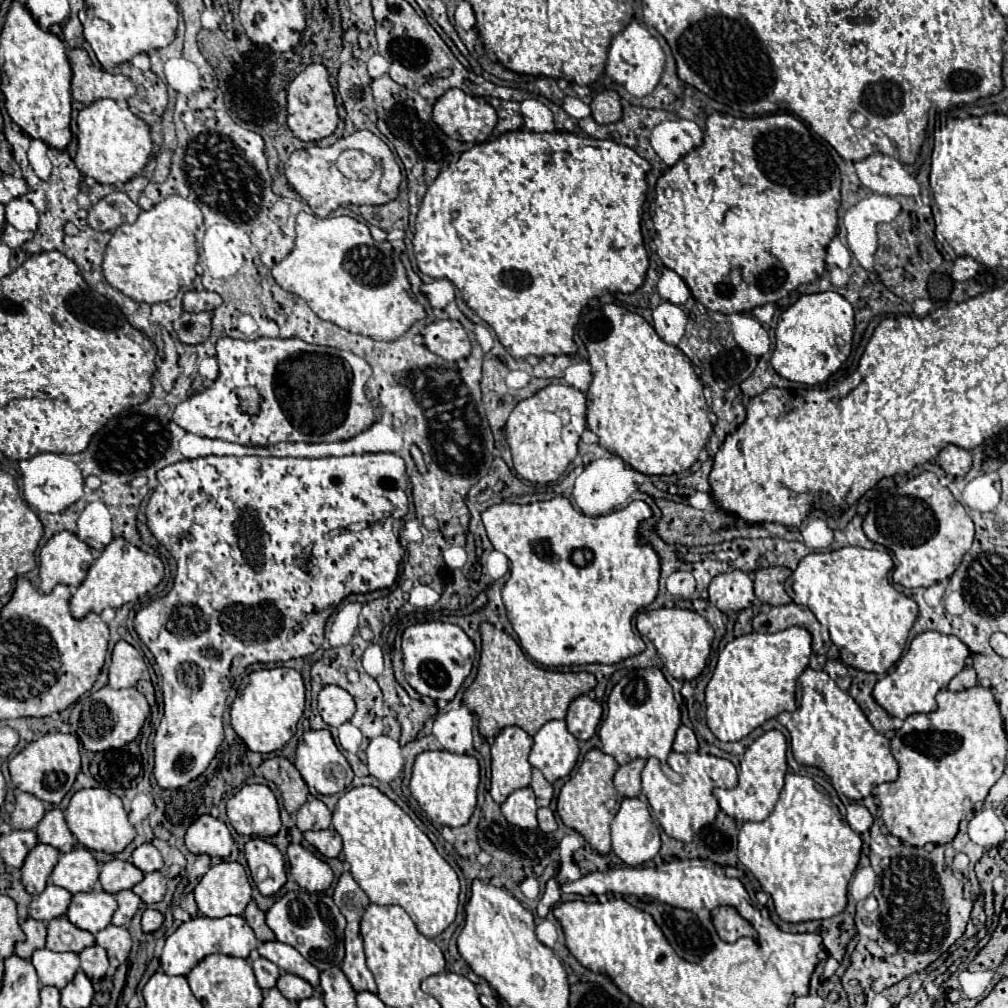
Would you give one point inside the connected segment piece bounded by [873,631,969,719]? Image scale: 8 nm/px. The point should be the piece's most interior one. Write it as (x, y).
(932, 660)

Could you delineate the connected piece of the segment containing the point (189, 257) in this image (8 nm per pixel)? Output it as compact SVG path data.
M177 195L167 197L151 211L143 211L137 223L121 225L113 231L103 259L105 279L133 301L163 303L173 299L179 289L189 287L197 277L195 263L199 253L195 233L201 223L203 213L195 203Z

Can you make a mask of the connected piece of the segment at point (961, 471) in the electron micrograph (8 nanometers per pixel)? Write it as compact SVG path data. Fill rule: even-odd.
M949 445L939 453L939 465L945 473L955 477L965 477L971 469L971 453L957 445Z

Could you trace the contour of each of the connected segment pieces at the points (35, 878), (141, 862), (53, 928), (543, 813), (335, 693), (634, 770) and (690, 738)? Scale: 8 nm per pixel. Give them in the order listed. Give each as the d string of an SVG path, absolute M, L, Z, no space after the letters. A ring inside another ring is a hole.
M39 843L21 867L21 883L29 895L37 895L47 887L49 875L59 861L59 851L51 845Z
M143 843L133 851L133 865L143 873L153 873L163 869L163 859L161 853L151 843Z
M59 917L49 921L47 925L47 949L51 951L73 951L81 953L81 949L95 943L95 937L89 931L81 931L69 923L67 917Z
M545 807L545 809L539 809L539 813L537 813L539 817L539 827L547 833L547 831L555 831L557 829L557 821L555 821L555 815L553 815L553 811L549 809L549 807Z
M337 685L323 687L317 699L319 699L317 701L319 715L323 717L323 721L329 727L343 725L355 713L355 701L353 701L353 697L345 689L341 689Z
M635 759L615 773L615 789L621 797L637 797L641 793L641 771L645 767L645 759Z
M681 725L677 729L677 737L675 737L673 749L677 753L693 753L693 751L697 751L697 737L687 725Z

